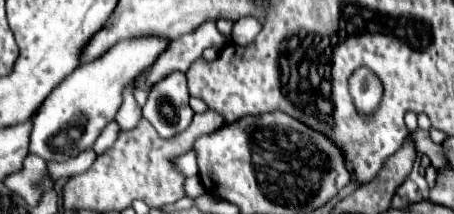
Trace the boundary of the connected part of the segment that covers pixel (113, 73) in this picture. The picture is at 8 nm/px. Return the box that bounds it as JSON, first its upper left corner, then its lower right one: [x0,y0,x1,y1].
[28,37,168,163]

